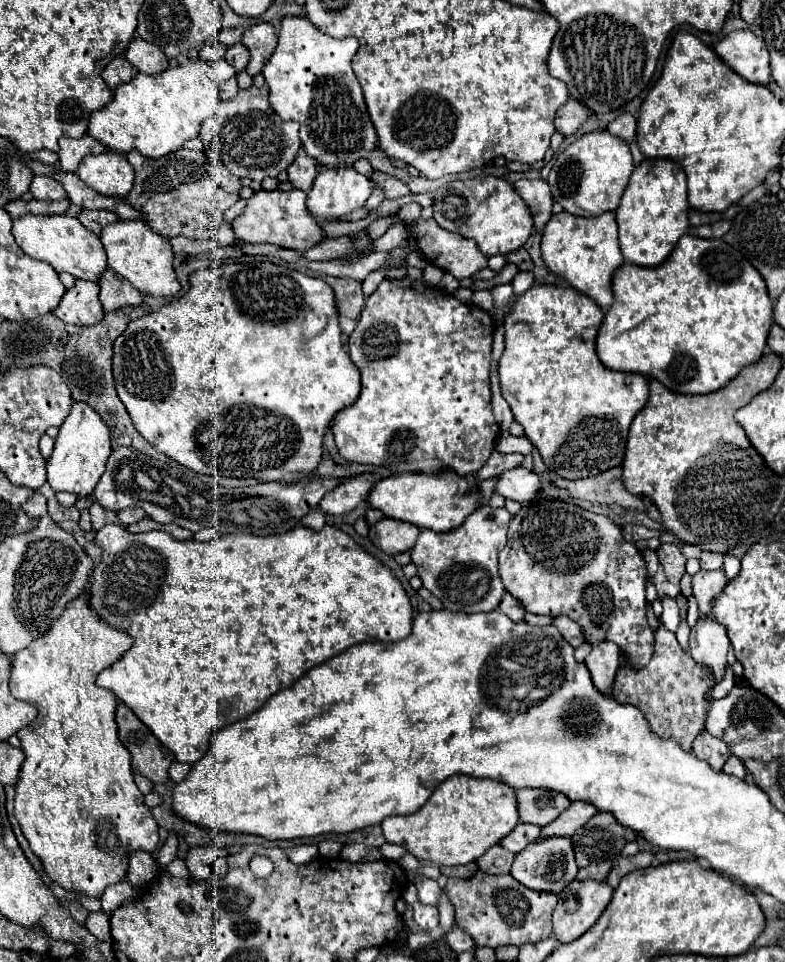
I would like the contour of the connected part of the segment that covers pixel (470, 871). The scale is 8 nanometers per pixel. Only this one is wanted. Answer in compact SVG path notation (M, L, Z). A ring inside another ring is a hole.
M473 862L473 864L467 864L467 866L451 866L451 868L449 866L441 866L439 870L447 878L469 878L469 876L473 876L479 870L479 866Z

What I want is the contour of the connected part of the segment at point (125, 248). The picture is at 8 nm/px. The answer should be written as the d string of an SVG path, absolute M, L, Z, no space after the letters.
M119 220L111 226L105 226L99 234L107 252L109 268L119 276L129 280L141 294L147 296L173 296L181 290L173 268L173 250L167 238L159 236L141 220Z

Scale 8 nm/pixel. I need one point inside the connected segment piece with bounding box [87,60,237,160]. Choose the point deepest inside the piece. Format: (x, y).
(155, 114)

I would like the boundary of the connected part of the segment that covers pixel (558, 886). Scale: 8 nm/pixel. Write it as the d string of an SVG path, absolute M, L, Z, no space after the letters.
M549 838L543 842L533 842L523 852L517 854L517 860L511 866L511 876L519 880L523 886L539 892L553 892L553 894L559 894L569 882L573 882L577 872L579 868L569 838Z

